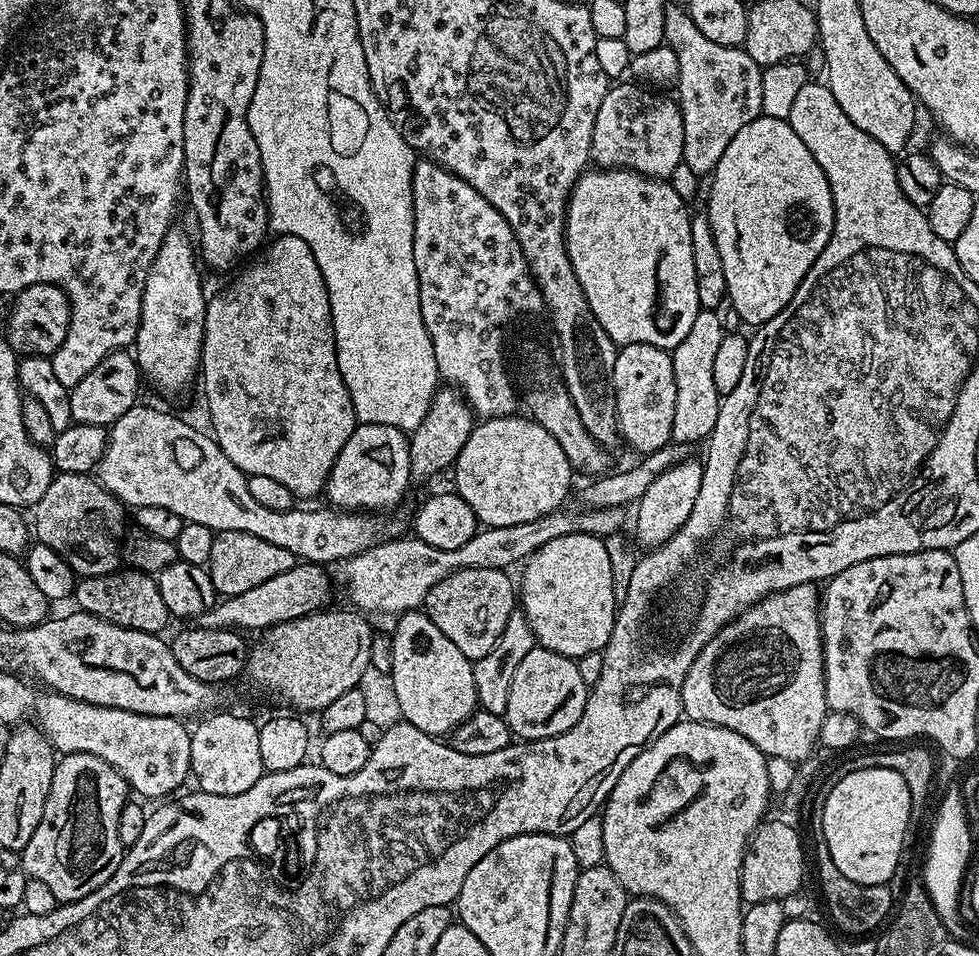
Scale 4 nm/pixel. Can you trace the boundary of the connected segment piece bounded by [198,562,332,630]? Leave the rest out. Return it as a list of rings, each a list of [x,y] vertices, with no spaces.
[[[298,562],[290,570],[286,570],[286,574],[277,574],[276,577],[261,582],[259,586],[246,590],[246,594],[223,597],[213,608],[206,610],[206,614],[199,616],[199,627],[267,630],[275,624],[297,620],[311,612],[327,609],[328,599],[332,596],[332,584],[324,572],[327,571],[319,564]]]

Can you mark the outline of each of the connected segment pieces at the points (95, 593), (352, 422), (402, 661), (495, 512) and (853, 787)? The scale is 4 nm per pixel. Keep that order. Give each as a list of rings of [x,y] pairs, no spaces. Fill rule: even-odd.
[[[117,570],[105,576],[85,576],[77,579],[74,589],[75,607],[81,612],[89,612],[91,616],[102,618],[111,624],[117,624],[130,630],[142,630],[143,632],[163,633],[163,628],[170,623],[170,617],[166,610],[166,602],[162,602],[162,590],[158,590],[156,576],[147,572],[135,570]]]
[[[281,235],[272,245],[270,244],[263,249],[264,260],[256,260],[249,268],[242,269],[213,300],[211,297],[205,303],[204,345],[200,355],[202,380],[204,376],[204,400],[208,403],[208,416],[212,419],[211,435],[226,454],[226,458],[230,458],[230,462],[238,466],[238,470],[242,470],[247,477],[263,474],[265,478],[274,478],[277,482],[282,482],[282,486],[286,486],[286,490],[290,490],[293,497],[316,496],[327,489],[338,454],[342,454],[342,448],[346,446],[346,440],[356,429],[358,421],[352,399],[346,390],[346,382],[342,382],[342,374],[338,370],[330,298],[326,282],[322,278],[322,270],[318,270],[318,262],[314,262],[314,254],[310,246],[302,242],[302,238]]]
[[[413,610],[405,612],[399,617],[400,620],[396,624],[396,629],[390,632],[393,650],[393,662],[390,665],[392,671],[392,692],[396,695],[396,704],[400,707],[400,712],[405,721],[414,726],[418,726],[418,730],[422,730],[426,734],[437,738],[447,737],[452,734],[457,726],[463,724],[465,720],[469,720],[473,712],[477,711],[478,701],[476,699],[476,683],[474,682],[474,670],[472,669],[473,661],[466,658],[466,654],[462,654],[462,650],[458,650],[458,646],[454,646],[454,642],[450,642],[450,638],[446,638],[446,634],[442,634],[442,630],[438,630],[438,626],[434,626],[434,622],[428,617],[427,612],[423,610]]]
[[[524,414],[481,419],[458,454],[455,472],[456,495],[474,510],[481,525],[490,528],[534,522],[557,511],[568,491],[569,496],[573,491],[574,470],[562,446],[558,446],[550,430]]]
[[[863,768],[847,774],[837,785],[833,786],[826,798],[825,809],[822,810],[822,828],[819,835],[830,846],[830,858],[850,882],[858,882],[862,886],[888,884],[900,864],[900,855],[904,852],[904,839],[908,836],[908,823],[912,820],[914,809],[910,798],[910,786],[906,786],[906,778],[898,774],[898,770],[889,768]]]

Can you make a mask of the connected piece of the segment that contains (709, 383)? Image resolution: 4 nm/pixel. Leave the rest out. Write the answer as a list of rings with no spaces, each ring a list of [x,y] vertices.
[[[702,310],[698,318],[690,325],[690,334],[678,342],[678,346],[671,349],[670,355],[674,366],[674,386],[676,387],[676,397],[674,398],[674,424],[672,426],[672,438],[676,442],[693,442],[701,436],[707,437],[711,433],[714,422],[718,422],[718,410],[722,397],[714,386],[714,358],[718,351],[718,346],[722,343],[722,338],[726,335],[726,327],[720,321],[721,313],[716,310]]]

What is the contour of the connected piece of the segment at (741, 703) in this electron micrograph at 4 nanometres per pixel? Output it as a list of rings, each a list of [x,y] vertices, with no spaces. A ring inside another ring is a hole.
[[[816,584],[790,586],[751,604],[731,620],[694,658],[682,682],[683,715],[703,724],[717,724],[742,734],[765,757],[804,761],[817,751],[823,720],[830,713],[824,681],[824,635],[820,629],[821,593]]]

